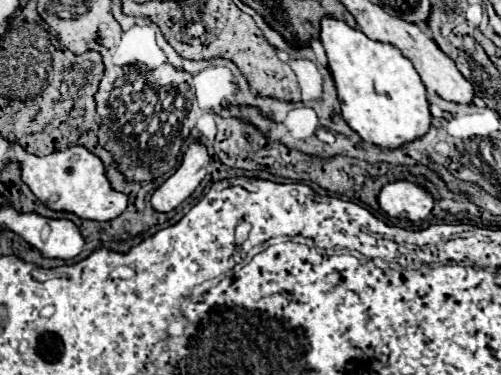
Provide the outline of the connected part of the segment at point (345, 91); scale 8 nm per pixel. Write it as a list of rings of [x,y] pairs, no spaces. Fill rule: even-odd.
[[[330,16],[322,20],[320,40],[330,62],[342,116],[364,142],[396,150],[428,134],[432,114],[426,88],[412,62],[398,48],[370,40],[362,30],[350,28],[346,22]]]

